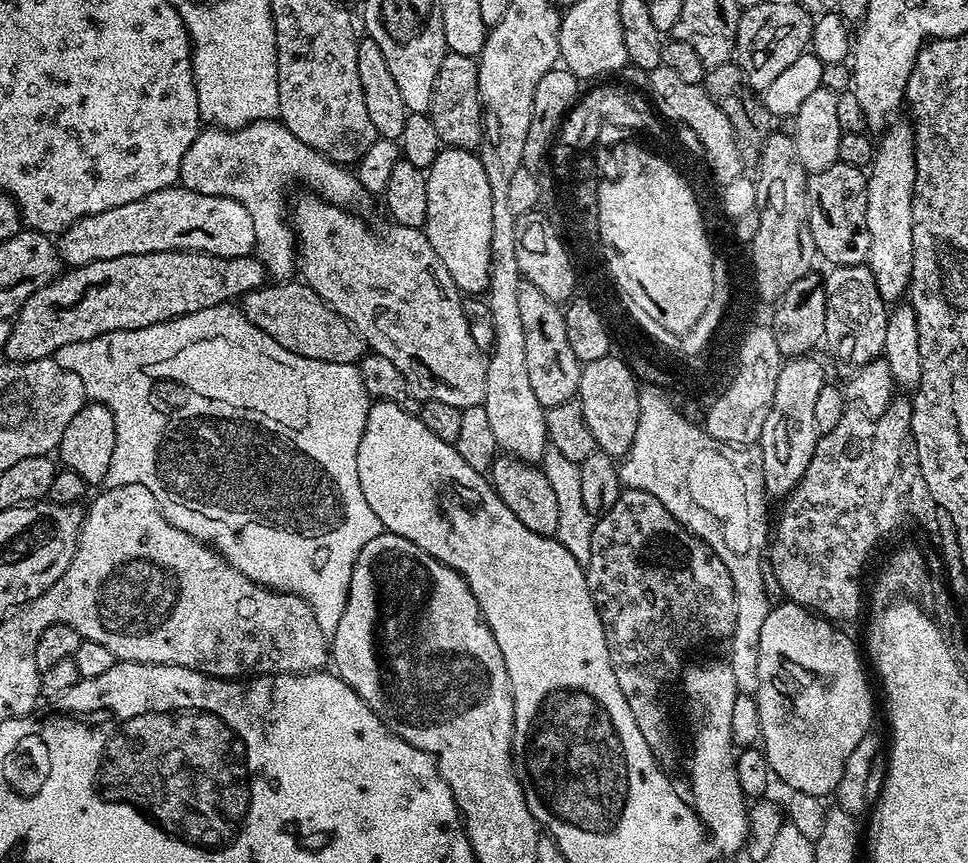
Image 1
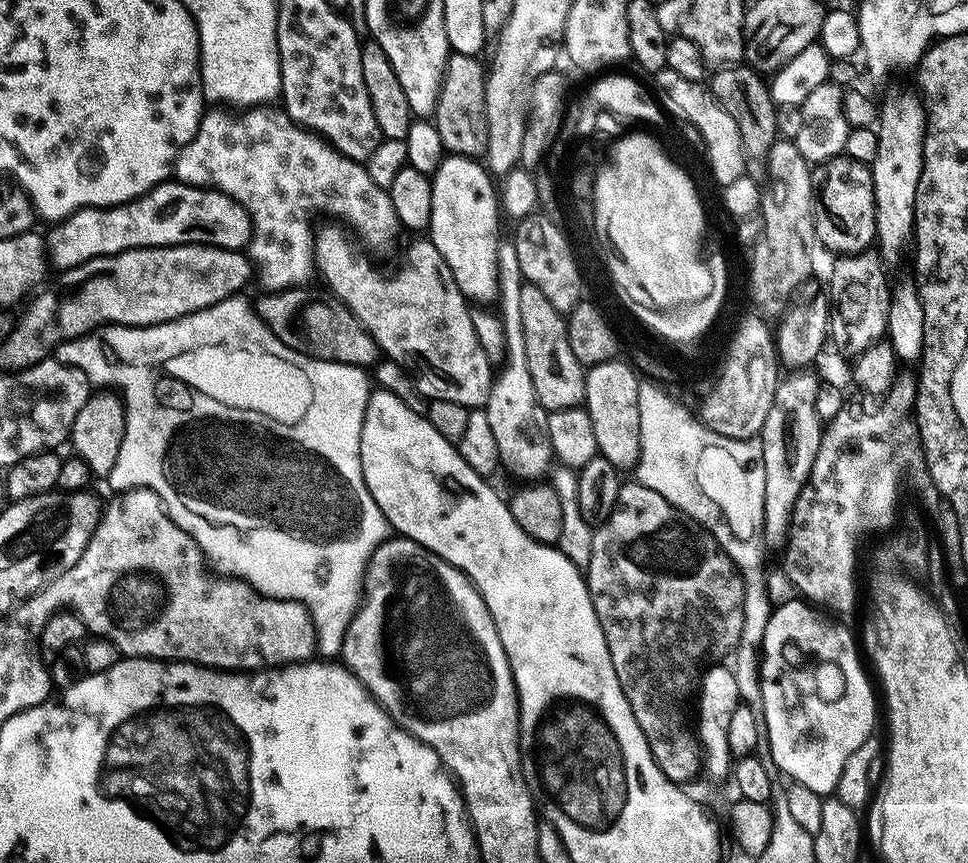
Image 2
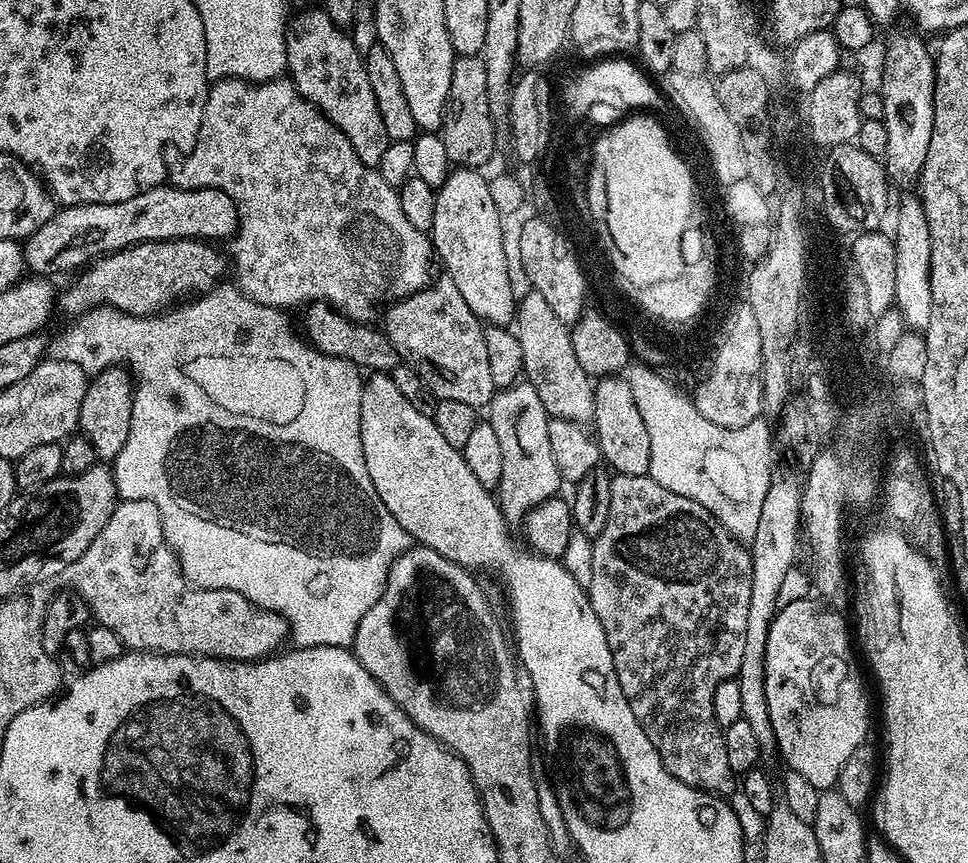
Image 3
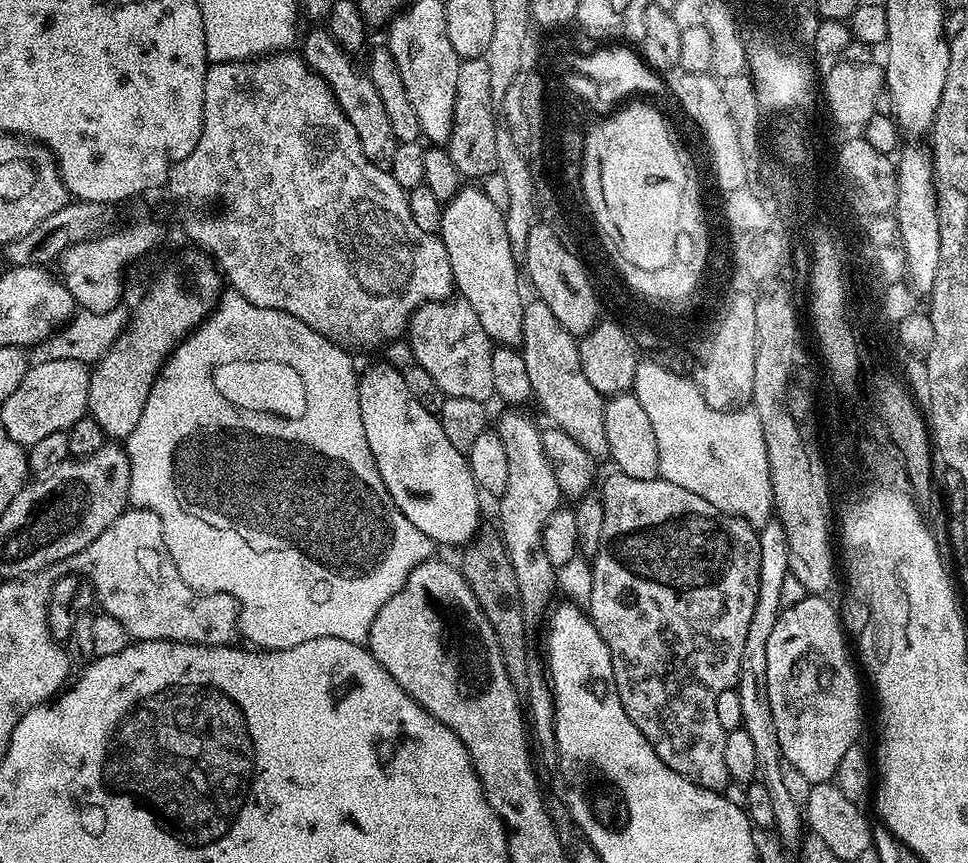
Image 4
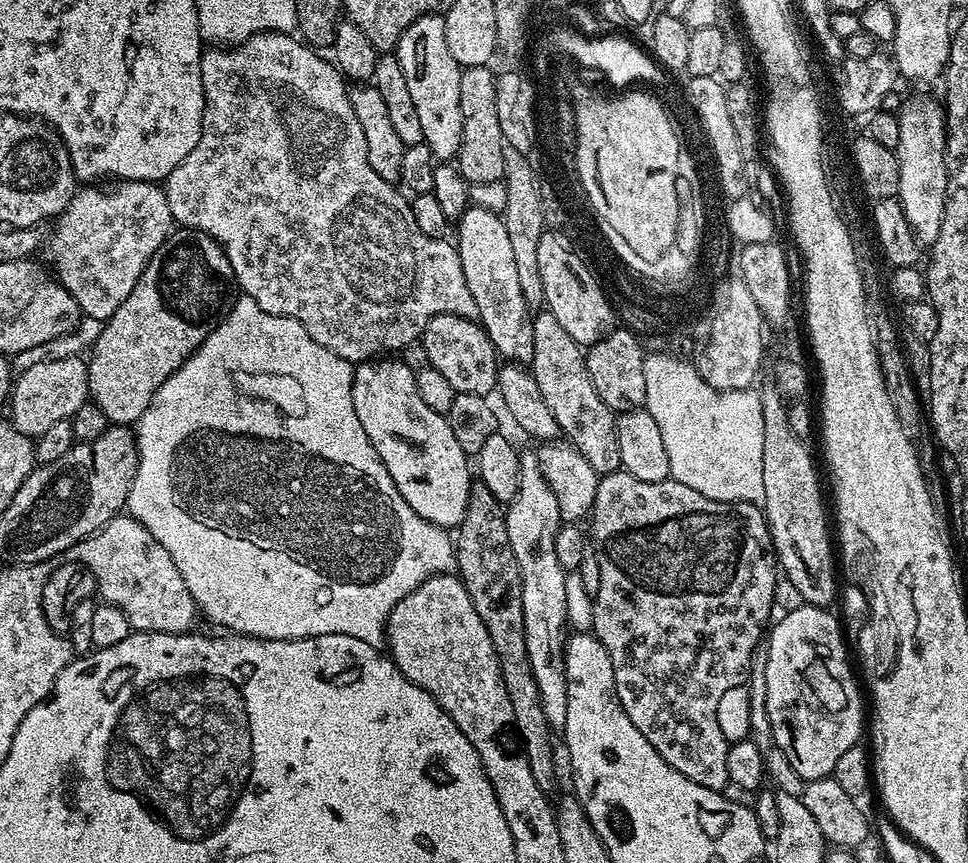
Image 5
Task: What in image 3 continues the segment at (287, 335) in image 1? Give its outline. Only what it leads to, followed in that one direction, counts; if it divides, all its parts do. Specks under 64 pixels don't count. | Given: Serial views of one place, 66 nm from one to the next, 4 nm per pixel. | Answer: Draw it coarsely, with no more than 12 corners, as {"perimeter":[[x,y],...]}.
{"perimeter":[[323,302],[303,312],[308,343],[369,373],[390,374],[398,350],[379,327]]}

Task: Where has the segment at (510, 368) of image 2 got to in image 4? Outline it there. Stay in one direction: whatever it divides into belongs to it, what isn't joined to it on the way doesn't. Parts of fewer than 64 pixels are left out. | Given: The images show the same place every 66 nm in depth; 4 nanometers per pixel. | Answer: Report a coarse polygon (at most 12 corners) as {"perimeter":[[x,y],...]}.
{"perimeter":[[519,407],[498,431],[510,475],[500,528],[527,627],[558,588],[542,530],[562,506],[542,428]]}

